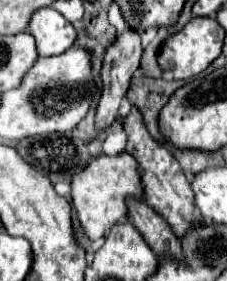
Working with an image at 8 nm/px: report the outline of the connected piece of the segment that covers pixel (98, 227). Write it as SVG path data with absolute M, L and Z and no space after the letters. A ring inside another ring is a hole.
M121 153L117 157L101 155L93 159L81 173L73 175L71 187L73 187L73 195L71 195L73 207L91 241L103 237L115 223L127 219L129 215L127 199L129 197L137 201L145 201L143 185L141 185L141 171L137 167L137 161L129 153Z

